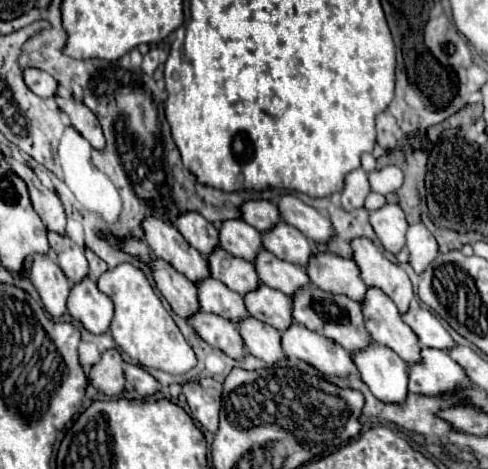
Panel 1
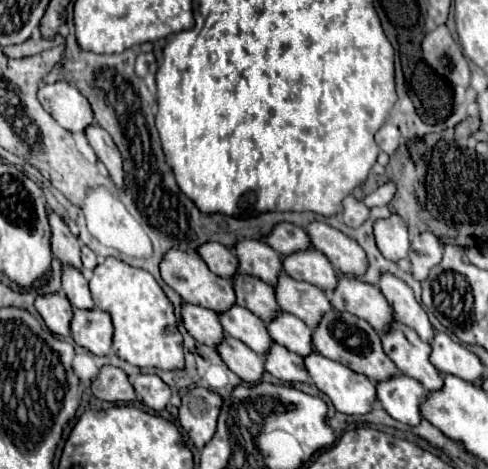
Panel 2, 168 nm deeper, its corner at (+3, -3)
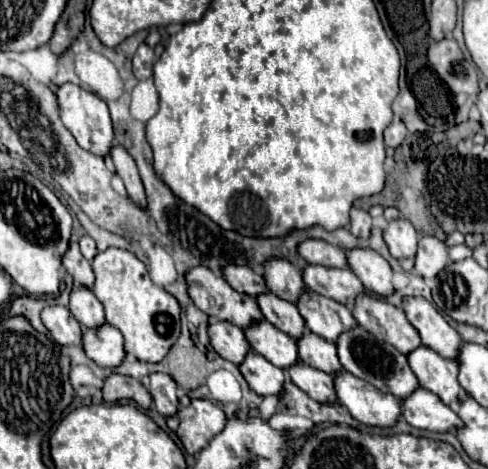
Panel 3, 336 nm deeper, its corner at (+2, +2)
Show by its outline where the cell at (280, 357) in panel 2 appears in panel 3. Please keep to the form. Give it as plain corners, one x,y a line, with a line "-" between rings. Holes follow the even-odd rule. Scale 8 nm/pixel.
298,360
298,364
292,364
286,372
290,374
290,380
298,388
302,388
310,398
324,404
336,404
336,392
330,374
310,368
302,360

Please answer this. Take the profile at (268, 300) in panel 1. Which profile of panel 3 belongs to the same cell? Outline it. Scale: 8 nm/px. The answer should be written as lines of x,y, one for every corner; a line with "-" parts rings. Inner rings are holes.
306,332
302,340
296,340
298,344
298,356
302,362
310,364
312,368
318,368
328,374
336,374
342,370
342,364
336,356
336,346
328,340
322,340
322,336
314,336
314,332

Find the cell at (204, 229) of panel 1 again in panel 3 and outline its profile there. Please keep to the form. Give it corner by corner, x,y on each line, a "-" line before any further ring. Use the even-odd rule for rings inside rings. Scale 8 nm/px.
228,264
222,270
222,276
236,292
244,292
250,296
258,296
258,294
266,292
264,278
258,276
252,268
246,268
242,264

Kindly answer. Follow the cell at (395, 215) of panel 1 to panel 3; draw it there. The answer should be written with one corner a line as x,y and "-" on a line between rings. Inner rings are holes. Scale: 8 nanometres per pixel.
406,218
390,220
384,230
384,242
394,258
414,258
418,238
418,232

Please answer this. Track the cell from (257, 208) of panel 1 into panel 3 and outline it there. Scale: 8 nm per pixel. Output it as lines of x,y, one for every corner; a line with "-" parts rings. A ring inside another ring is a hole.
308,238
300,242
298,254
310,264
324,264
324,266
336,266
336,268
348,266
346,254
342,248
328,244
324,240
316,240
316,238

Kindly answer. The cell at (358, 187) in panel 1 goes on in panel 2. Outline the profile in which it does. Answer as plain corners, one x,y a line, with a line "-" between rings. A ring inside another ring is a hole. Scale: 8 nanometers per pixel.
349,195
349,197
343,201
343,207
345,207
345,209
343,209
343,221
345,221
347,227
357,229
357,227
361,227
361,225
371,217
369,207
365,207
365,203
357,201
353,195

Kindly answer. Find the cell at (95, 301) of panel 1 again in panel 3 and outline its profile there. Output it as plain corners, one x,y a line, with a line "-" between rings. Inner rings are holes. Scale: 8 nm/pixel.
108,322
102,324
102,328
84,328
82,346
86,356
94,360
98,366
114,368
126,356
122,334

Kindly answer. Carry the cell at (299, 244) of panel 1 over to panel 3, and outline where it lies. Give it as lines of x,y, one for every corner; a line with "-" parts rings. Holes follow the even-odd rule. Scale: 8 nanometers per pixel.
306,264
302,270
306,288
328,296
344,306
352,306
354,298
364,292
362,282
350,268
326,268
322,264

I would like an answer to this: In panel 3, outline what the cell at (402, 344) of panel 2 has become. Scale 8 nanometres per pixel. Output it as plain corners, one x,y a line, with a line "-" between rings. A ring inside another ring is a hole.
422,346
414,348
414,352
408,352
408,364
416,374
420,386
434,392
444,404
460,400
462,388
456,380
458,366
452,360
446,360
428,346

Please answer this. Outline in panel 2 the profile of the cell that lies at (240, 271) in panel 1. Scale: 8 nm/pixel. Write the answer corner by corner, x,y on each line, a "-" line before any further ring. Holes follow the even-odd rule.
235,275
233,287
237,293
237,305
249,309
263,321
273,321
279,313
279,305
275,299
275,289
271,285
261,285
261,281
253,281
253,277

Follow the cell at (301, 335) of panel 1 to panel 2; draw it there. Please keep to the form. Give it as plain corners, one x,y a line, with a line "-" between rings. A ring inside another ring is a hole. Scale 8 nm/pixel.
311,353
305,357
311,381
331,399
335,409
345,415
365,415
377,401
377,387
367,377
353,373
349,367

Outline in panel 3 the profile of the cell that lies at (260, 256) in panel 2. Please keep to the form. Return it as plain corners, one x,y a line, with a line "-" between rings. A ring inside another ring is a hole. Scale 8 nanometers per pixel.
266,260
264,280
270,292
288,302
296,302
306,288
300,270
292,266
288,260

